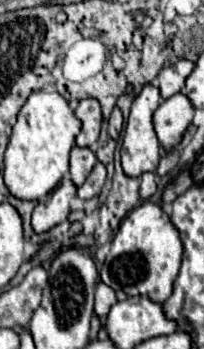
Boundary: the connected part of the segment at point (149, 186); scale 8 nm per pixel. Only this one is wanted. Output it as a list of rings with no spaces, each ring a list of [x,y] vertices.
[[[152,172],[142,174],[142,184],[140,184],[140,198],[148,200],[156,192],[156,176]]]

